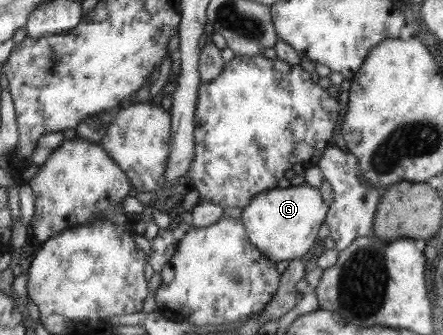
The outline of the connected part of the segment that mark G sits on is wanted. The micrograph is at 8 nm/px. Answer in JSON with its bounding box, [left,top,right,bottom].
[241,185,326,265]

